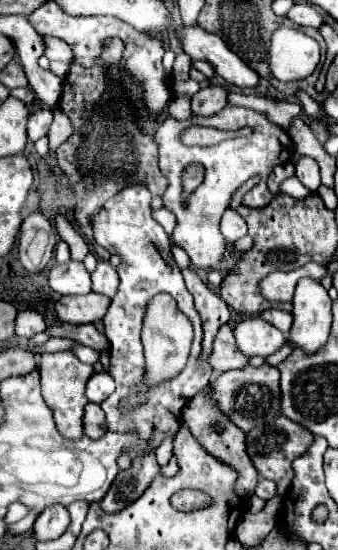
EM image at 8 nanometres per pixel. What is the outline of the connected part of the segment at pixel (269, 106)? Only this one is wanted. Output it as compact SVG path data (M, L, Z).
M229 93L228 103L236 106L249 106L251 110L257 108L259 112L267 114L267 118L283 130L289 130L293 118L301 112L301 106L297 102L271 100L263 96L245 96L244 93Z

